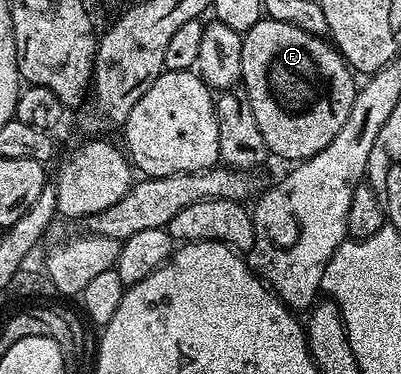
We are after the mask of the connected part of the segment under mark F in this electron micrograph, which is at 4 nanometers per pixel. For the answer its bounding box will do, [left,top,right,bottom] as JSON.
[241,17,356,161]

